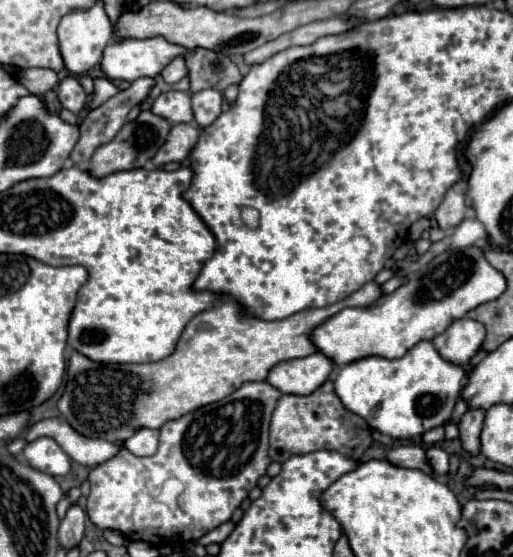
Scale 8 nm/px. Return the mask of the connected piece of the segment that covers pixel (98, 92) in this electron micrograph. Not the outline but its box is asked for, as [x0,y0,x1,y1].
[89,79,119,111]

